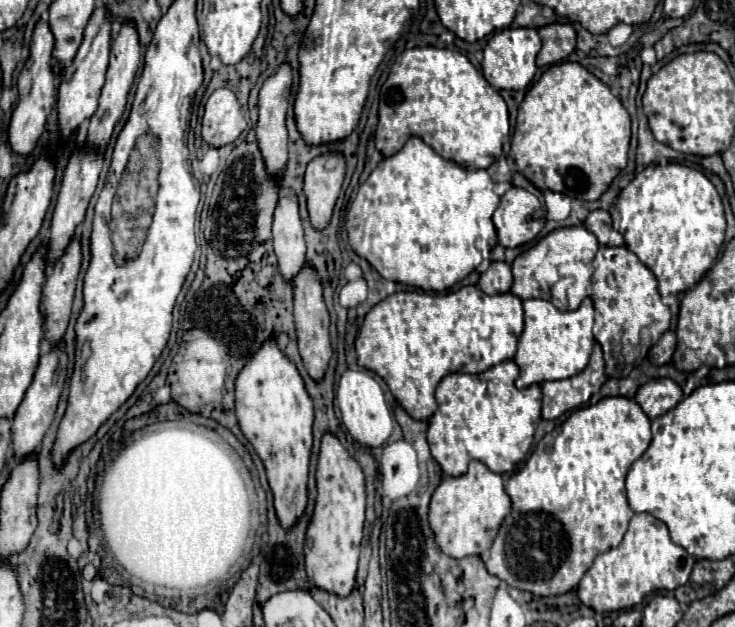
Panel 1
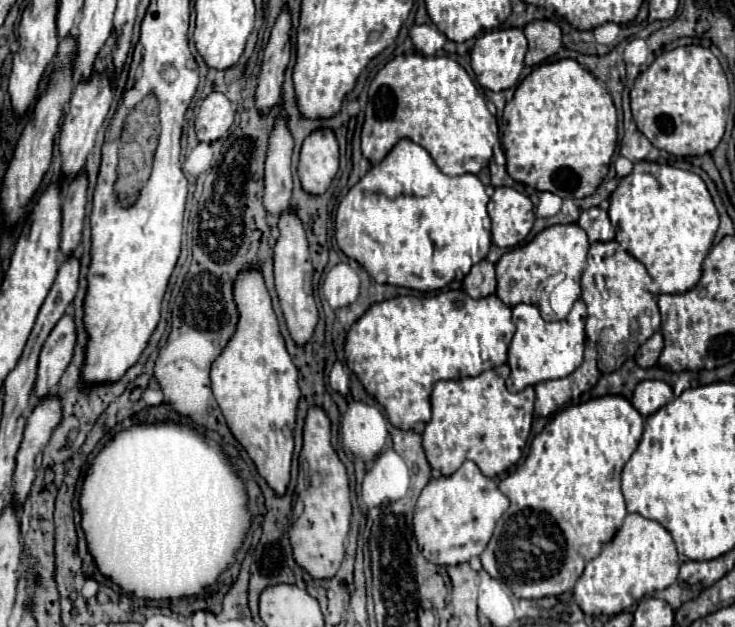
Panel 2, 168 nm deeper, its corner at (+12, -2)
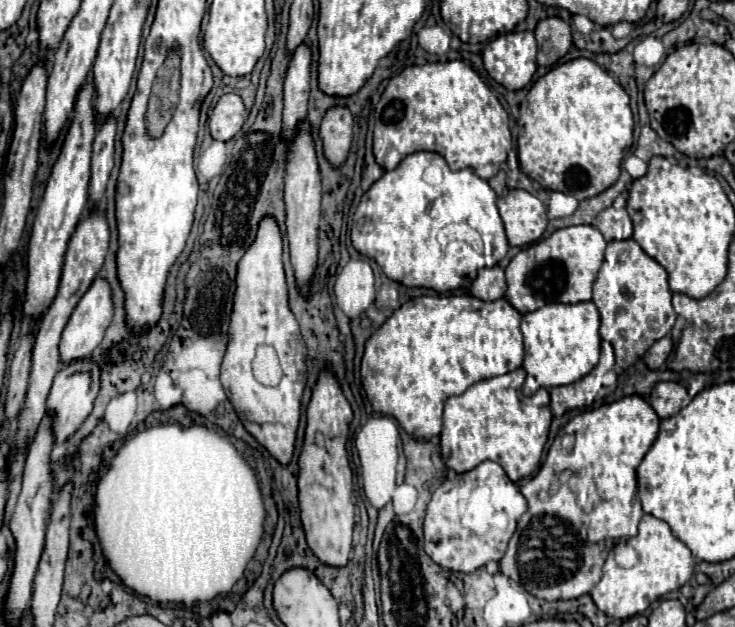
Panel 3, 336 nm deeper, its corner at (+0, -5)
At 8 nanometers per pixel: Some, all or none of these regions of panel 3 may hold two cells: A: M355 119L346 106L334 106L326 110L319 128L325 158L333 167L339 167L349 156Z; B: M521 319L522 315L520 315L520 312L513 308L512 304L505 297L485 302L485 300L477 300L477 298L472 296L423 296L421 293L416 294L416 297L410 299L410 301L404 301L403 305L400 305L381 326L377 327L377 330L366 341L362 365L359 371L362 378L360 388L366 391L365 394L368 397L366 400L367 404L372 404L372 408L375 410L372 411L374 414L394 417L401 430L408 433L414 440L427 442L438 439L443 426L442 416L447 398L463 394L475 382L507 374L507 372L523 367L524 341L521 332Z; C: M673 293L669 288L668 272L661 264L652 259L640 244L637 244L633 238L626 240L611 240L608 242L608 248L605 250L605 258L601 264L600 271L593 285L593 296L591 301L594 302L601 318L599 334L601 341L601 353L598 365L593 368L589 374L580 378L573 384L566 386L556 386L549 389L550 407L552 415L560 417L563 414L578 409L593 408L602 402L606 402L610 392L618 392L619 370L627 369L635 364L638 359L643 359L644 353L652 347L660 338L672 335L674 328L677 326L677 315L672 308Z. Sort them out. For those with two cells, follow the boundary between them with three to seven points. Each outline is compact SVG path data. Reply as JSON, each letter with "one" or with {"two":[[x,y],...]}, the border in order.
{"A":"one","B":"one","C":{"two":[[602,340],[605,340],[612,347],[614,364],[618,370]]}}

